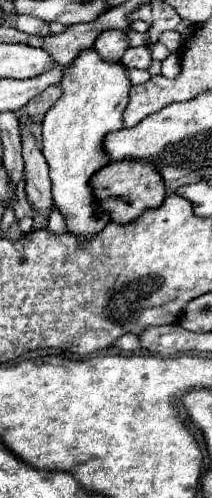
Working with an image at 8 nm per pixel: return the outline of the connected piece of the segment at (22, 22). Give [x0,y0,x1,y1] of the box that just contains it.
[16,16,50,36]

